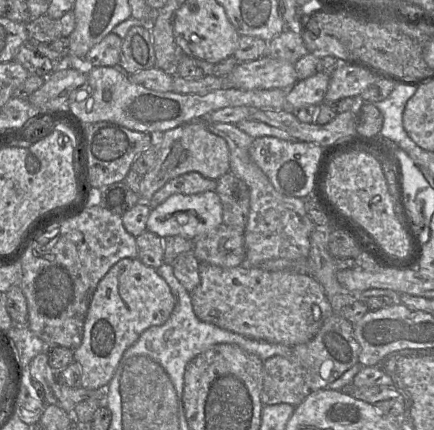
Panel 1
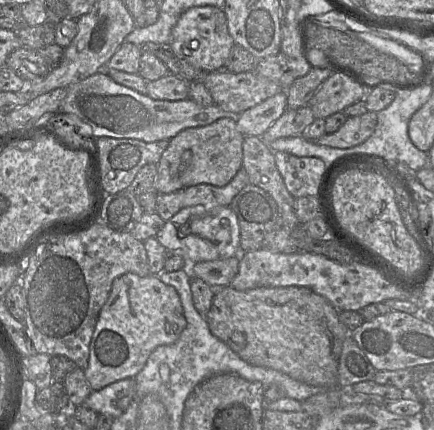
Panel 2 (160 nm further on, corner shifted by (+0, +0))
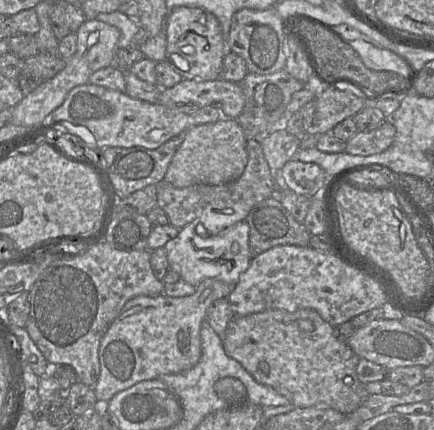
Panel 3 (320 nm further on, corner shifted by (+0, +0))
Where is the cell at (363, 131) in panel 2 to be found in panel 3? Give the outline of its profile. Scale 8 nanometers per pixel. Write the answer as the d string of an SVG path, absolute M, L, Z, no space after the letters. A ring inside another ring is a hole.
M389 121L369 132L357 131L345 142L345 153L358 156L369 156L386 150L394 141L396 129Z

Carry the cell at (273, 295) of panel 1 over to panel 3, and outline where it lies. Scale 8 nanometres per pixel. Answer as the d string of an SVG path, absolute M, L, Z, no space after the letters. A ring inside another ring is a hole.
M273 309L246 316L234 315L222 343L228 356L237 360L257 382L272 387L286 397L294 408L316 406L350 413L360 406L368 394L365 384L356 374L359 356L347 343L336 338L334 327L313 309L295 312Z

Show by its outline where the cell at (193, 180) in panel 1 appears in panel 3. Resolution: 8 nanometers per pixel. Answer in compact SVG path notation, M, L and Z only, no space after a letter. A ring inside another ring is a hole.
M247 140L246 149L248 161L243 174L235 181L222 185L194 184L184 188L177 188L168 181L162 180L157 186L157 203L168 215L170 224L182 229L195 219L199 219L207 230L207 235L217 235L234 224L244 221L251 209L259 202L272 195L276 195L274 171L272 171L262 152L259 140Z

